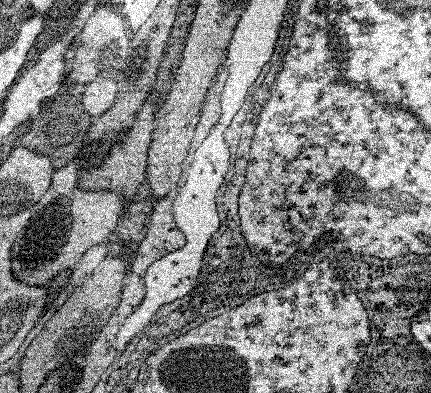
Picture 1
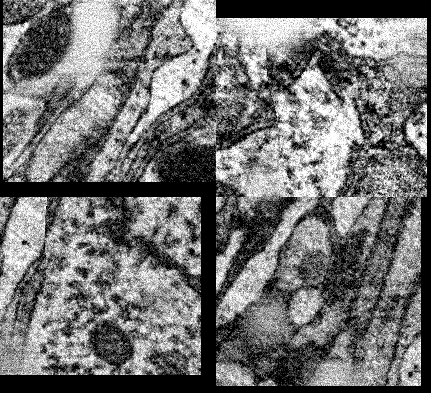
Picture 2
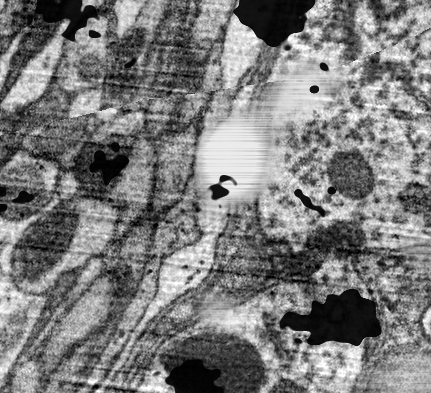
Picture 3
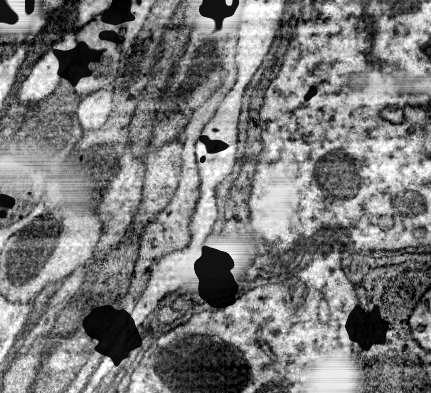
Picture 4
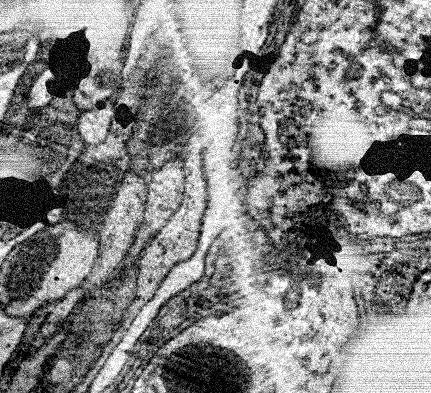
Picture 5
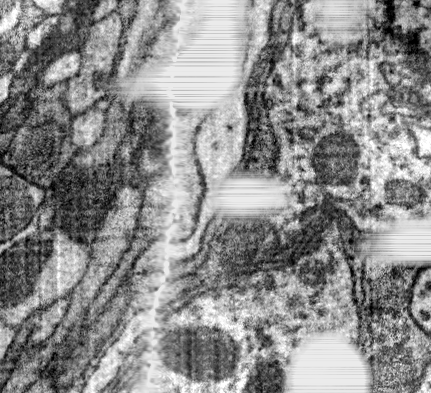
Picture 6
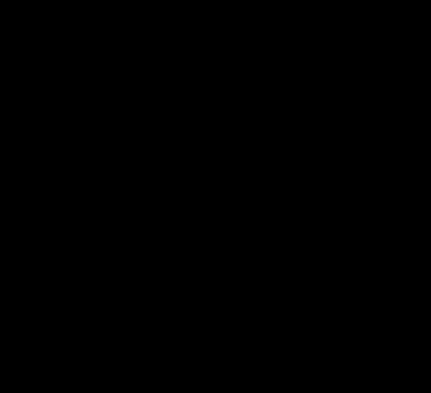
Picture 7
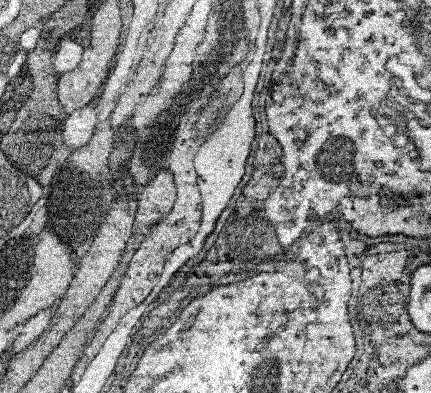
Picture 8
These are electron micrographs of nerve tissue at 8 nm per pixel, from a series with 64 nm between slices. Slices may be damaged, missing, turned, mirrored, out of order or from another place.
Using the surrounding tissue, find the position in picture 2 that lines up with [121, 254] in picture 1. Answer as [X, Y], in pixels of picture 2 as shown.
[125, 59]

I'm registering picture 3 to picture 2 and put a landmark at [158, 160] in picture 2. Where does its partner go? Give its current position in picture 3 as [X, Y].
[166, 352]

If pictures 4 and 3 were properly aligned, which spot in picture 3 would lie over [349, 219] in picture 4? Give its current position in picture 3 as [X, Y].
[361, 216]

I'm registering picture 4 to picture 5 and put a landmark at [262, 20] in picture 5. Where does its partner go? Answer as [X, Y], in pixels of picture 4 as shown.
[265, 30]

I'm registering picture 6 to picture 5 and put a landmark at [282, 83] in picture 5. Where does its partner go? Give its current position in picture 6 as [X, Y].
[286, 84]

